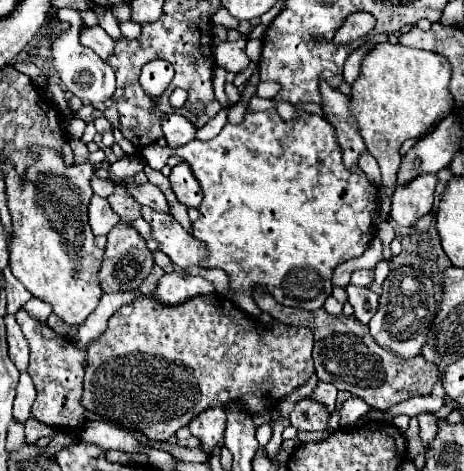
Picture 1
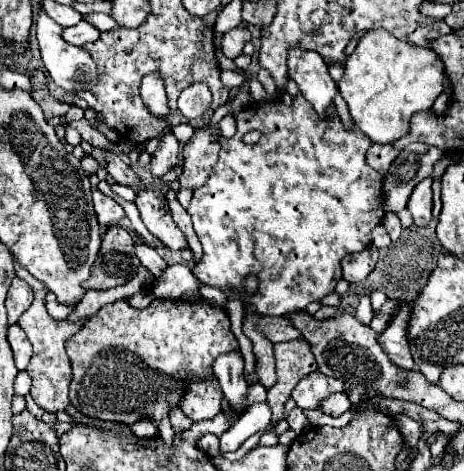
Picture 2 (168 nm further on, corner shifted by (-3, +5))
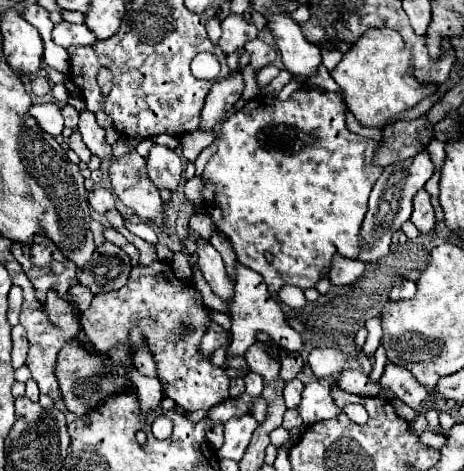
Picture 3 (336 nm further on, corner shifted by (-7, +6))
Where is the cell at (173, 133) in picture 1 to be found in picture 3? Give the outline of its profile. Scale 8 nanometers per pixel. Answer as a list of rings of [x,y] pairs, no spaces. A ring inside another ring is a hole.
[[[154,144],[146,162],[148,162],[146,164],[148,166],[148,176],[152,178],[152,182],[158,188],[174,190],[180,184],[184,166],[182,166],[182,160],[176,154],[176,150],[172,150],[168,146]]]

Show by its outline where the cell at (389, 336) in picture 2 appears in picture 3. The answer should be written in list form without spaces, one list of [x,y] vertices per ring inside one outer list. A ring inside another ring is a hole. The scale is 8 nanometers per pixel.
[[[388,362],[386,368],[384,368],[382,378],[378,380],[378,384],[380,384],[382,388],[392,390],[402,402],[406,402],[408,406],[412,406],[414,410],[418,410],[418,412],[424,410],[424,408],[422,408],[422,400],[426,398],[428,392],[426,392],[426,388],[414,378],[414,374],[408,372],[408,370],[404,370],[402,366],[396,366],[396,364]]]

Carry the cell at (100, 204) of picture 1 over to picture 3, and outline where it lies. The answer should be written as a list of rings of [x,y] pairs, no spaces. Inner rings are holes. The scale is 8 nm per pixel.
[[[104,188],[92,190],[92,192],[88,194],[88,202],[90,202],[90,206],[92,206],[96,212],[100,212],[100,214],[106,214],[108,210],[114,208],[114,196],[112,196],[108,190],[104,190]]]

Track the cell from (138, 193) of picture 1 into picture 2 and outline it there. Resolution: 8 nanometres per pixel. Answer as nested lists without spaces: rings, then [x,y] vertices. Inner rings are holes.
[[[104,151],[104,159],[106,159],[106,171],[120,183],[126,187],[140,187],[140,179],[138,175],[130,169],[130,165],[126,165],[118,155]]]

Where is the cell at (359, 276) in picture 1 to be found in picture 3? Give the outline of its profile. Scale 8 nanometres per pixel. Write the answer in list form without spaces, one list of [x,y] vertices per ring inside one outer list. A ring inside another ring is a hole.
[[[336,256],[332,260],[332,268],[330,268],[328,278],[336,286],[352,284],[352,282],[356,282],[364,274],[364,268],[366,268],[366,262],[362,262],[358,258],[342,258],[342,256]]]

